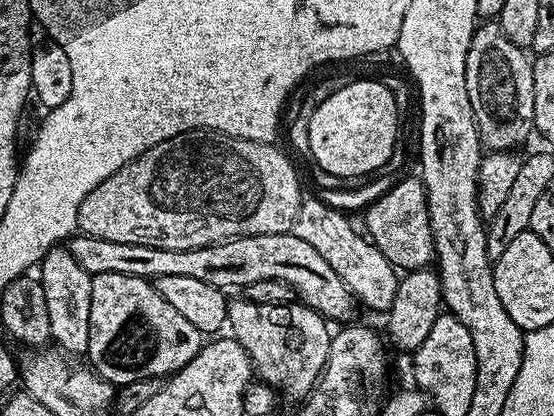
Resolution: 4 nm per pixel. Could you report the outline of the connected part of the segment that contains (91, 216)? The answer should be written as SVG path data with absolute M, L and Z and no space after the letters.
M186 131L177 137L169 137L169 141L161 141L157 145L153 145L145 153L141 153L133 161L129 161L121 169L117 169L117 173L113 173L113 177L109 177L105 181L101 181L101 185L97 185L97 189L93 189L93 193L89 193L89 197L85 197L85 201L81 201L81 209L77 213L77 221L79 222L79 231L89 237L97 237L101 241L117 241L125 245L149 245L157 249L173 249L174 251L188 251L189 249L201 249L202 247L211 247L215 243L223 243L227 239L240 239L246 235L286 235L295 226L295 218L299 212L299 204L301 202L301 194L299 195L299 175L295 172L295 167L291 164L291 159L283 151L278 151L278 146L269 143L258 143L257 141L249 141L248 139L238 139L237 137L229 137L223 135L219 131Z

